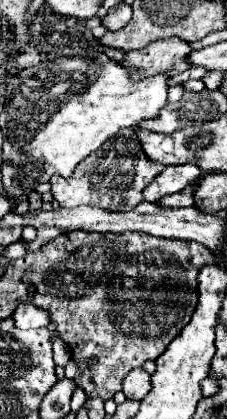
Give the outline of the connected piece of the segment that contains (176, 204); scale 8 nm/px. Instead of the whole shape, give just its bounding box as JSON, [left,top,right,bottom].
[157,182,197,208]

